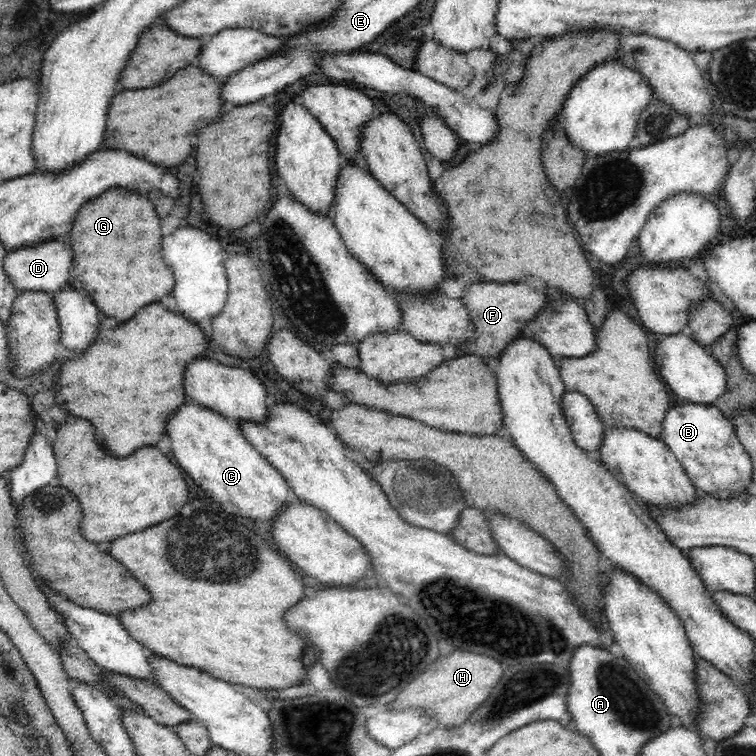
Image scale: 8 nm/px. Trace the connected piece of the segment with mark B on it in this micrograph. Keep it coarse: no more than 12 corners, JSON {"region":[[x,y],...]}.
{"region":[[680,401],[660,438],[700,492],[733,497],[751,456],[714,405]]}

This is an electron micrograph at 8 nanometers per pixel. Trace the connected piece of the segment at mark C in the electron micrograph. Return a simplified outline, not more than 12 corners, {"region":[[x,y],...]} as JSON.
{"region":[[192,402],[172,454],[224,512],[266,522],[296,499],[234,418]]}

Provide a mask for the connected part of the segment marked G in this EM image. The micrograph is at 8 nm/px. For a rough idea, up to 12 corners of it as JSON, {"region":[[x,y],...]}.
{"region":[[130,189],[84,204],[74,272],[130,321],[175,288],[156,206]]}

